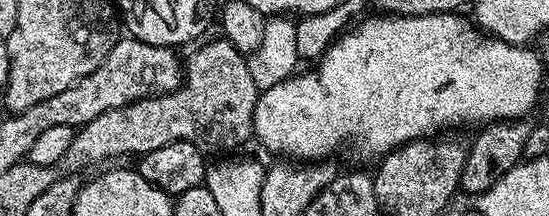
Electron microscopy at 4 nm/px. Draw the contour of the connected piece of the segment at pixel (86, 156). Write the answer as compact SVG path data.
M222 37L198 47L185 59L185 78L176 91L109 109L78 128L63 155L64 165L71 170L68 172L79 173L75 171L102 159L119 159L122 155L141 157L173 141L189 141L204 153L231 153L247 138L250 140L255 130L253 113L260 88L249 73L244 52Z

